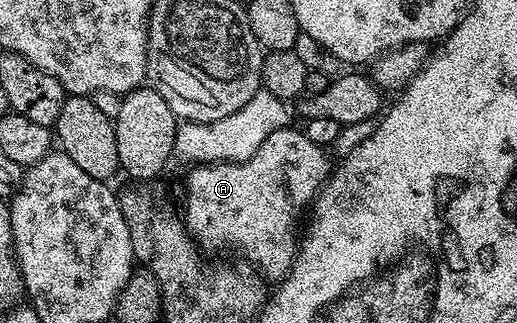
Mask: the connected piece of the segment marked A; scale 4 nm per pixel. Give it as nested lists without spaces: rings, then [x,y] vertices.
[[[288,126],[273,130],[261,142],[261,150],[242,164],[192,167],[183,188],[187,209],[181,212],[191,239],[208,253],[232,248],[256,264],[268,281],[282,280],[295,261],[301,221],[333,171],[332,157],[323,152],[320,145],[309,142],[306,131]]]

